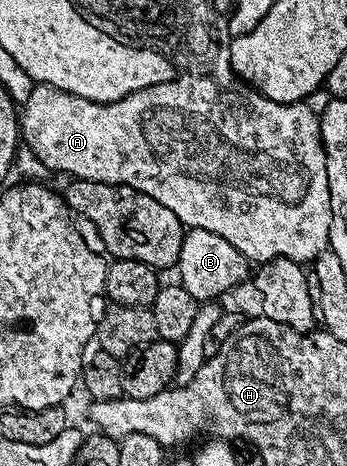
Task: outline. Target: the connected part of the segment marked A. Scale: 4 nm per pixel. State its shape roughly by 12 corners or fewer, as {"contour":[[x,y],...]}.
{"contour":[[233,72],[34,84],[54,174],[135,187],[250,262],[329,248],[320,116]]}

